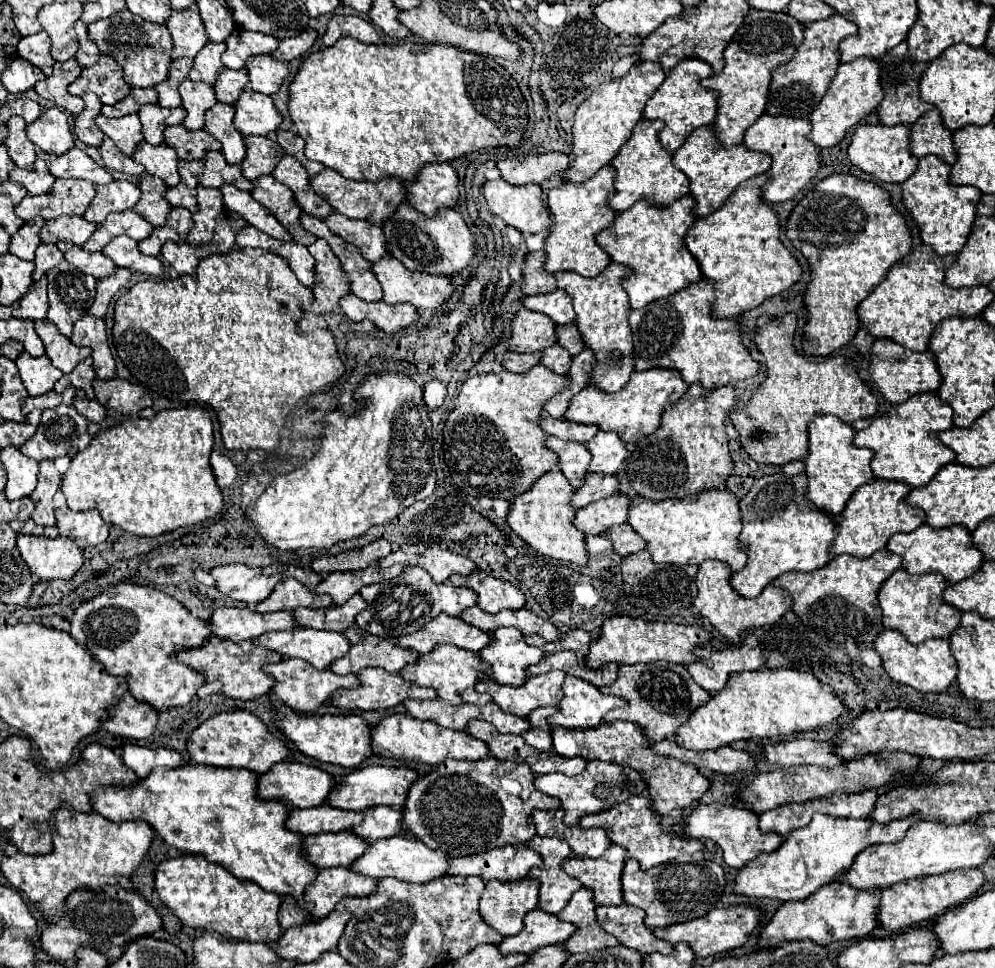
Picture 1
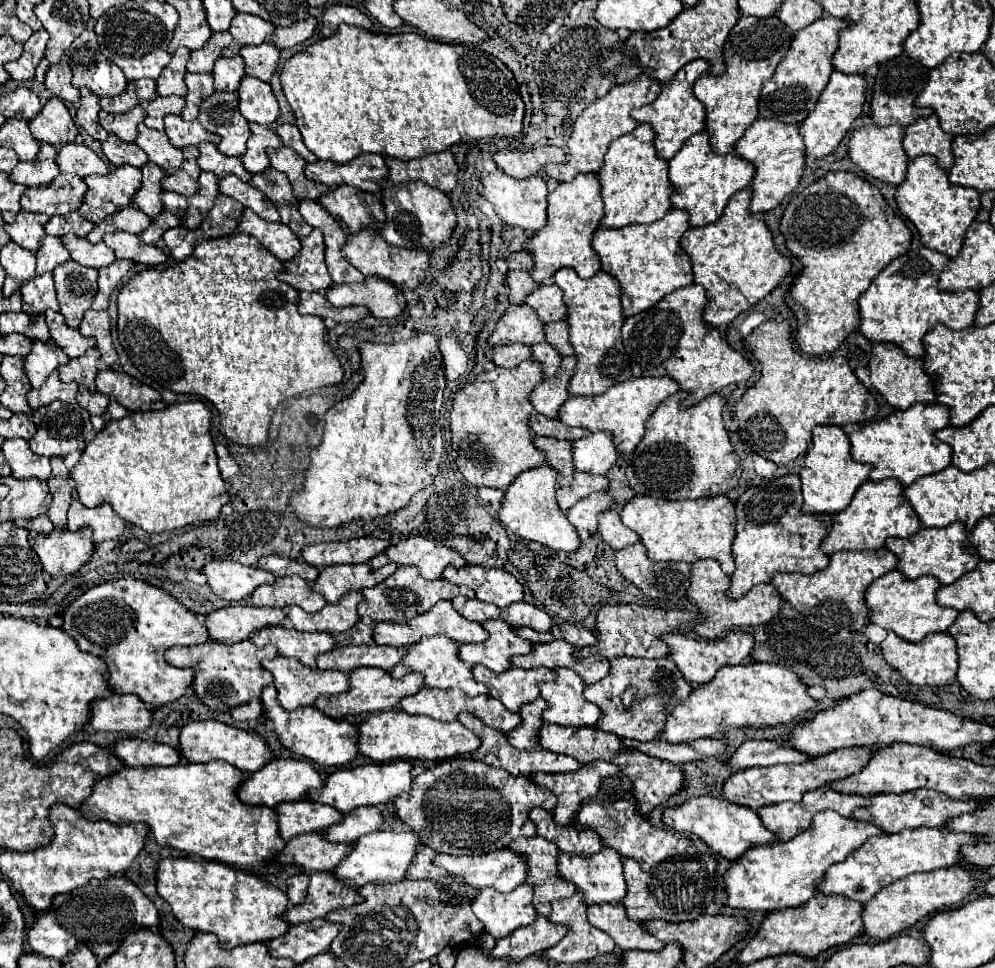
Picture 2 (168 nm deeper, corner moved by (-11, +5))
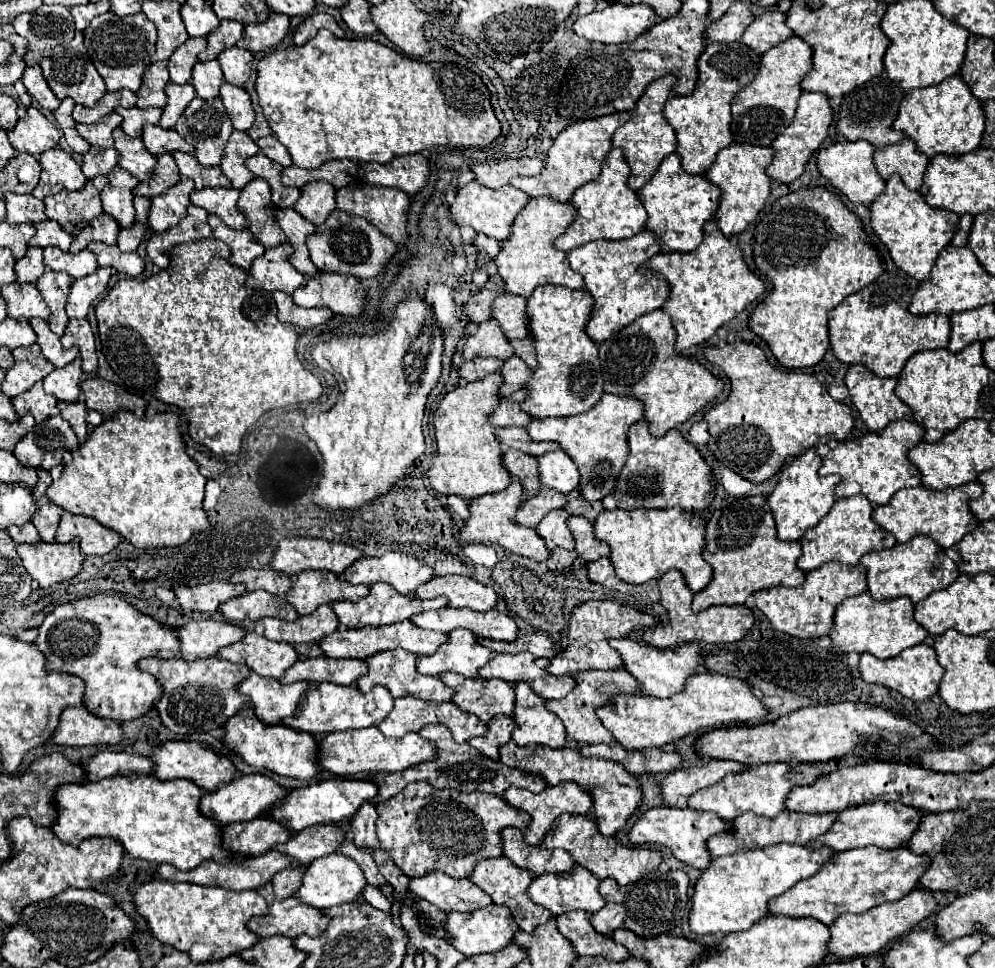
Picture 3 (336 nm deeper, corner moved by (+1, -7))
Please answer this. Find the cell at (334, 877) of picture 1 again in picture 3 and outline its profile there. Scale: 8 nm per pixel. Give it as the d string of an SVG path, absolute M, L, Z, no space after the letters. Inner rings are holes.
M286 898L276 900L266 916L250 918L246 926L258 936L298 938L306 934L316 938L328 926L328 916L324 916L318 908L304 906L298 898Z

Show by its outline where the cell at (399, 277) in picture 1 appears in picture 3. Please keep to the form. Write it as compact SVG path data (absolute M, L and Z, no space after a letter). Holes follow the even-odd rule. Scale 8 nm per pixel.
M336 208L334 214L330 214L324 220L324 226L318 226L312 238L308 238L308 250L310 250L310 260L320 270L352 274L354 278L376 278L384 270L388 260L394 256L396 244L388 240L368 220L346 214L344 210Z

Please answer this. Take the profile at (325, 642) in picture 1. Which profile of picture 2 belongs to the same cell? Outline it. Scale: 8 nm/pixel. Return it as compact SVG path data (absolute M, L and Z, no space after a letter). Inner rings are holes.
M272 626L262 628L250 636L250 640L262 648L266 644L272 644L278 648L282 656L298 658L306 666L316 666L316 658L320 654L326 654L328 650L336 648L334 634L328 632L302 632L296 628L286 626Z

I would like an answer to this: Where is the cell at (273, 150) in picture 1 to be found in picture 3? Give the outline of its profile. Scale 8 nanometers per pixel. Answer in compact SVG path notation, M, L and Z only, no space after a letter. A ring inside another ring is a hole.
M238 130L232 132L228 146L224 148L222 154L220 170L232 182L234 188L240 190L254 178L254 174L244 166L244 160L254 156L256 152L258 152L258 144L246 132L238 132Z

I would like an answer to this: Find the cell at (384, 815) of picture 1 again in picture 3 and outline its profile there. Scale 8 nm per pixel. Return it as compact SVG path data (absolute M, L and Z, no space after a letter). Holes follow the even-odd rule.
M316 824L292 834L286 844L278 844L274 850L292 854L292 858L298 858L298 862L304 862L304 866L308 866L312 860L336 852L342 838L344 832L340 828L330 824Z

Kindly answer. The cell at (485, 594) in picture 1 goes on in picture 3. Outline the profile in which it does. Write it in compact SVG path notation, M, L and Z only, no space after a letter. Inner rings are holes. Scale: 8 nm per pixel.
M434 576L432 580L420 584L414 592L416 598L436 598L446 596L452 608L472 608L478 612L488 612L496 606L496 592L490 586L480 584L466 576Z

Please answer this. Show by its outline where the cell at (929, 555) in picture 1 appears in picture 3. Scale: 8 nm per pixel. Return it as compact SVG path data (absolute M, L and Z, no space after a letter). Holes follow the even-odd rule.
M916 536L904 544L894 544L890 550L864 554L860 564L866 568L868 592L874 600L892 600L906 596L914 604L936 590L944 590L958 578L956 564L944 556L940 546L928 536Z

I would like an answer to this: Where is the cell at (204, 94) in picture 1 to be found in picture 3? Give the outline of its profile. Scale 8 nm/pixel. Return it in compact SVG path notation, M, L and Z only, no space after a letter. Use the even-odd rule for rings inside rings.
M168 82L166 88L164 88L166 96L168 96L168 102L166 106L162 108L162 116L160 116L160 126L164 128L174 128L176 120L182 116L184 108L188 106L188 102L196 96L194 94L194 86L188 82L188 84L174 84L174 82Z

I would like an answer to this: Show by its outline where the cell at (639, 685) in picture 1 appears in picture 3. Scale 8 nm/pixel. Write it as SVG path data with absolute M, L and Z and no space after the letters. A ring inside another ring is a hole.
M624 668L586 670L586 672L578 672L574 678L576 678L576 686L572 688L572 692L562 700L548 700L546 708L562 720L562 724L566 726L566 734L578 744L612 744L614 738L600 724L600 720L594 714L594 708L600 706L604 700L612 698L614 694L636 694L638 688L636 680L630 678L630 674Z

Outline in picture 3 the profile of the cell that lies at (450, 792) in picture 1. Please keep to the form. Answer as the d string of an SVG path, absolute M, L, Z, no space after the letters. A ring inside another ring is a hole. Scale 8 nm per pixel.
M412 782L390 800L378 802L376 812L380 846L408 878L424 876L432 870L440 870L456 880L468 878L478 860L502 856L500 832L506 826L524 830L530 822L528 814L508 806L500 796L436 790L426 782Z

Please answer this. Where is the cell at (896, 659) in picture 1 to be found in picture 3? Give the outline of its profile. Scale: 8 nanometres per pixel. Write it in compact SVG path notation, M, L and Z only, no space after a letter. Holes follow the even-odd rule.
M926 644L912 646L912 648L904 650L900 656L894 656L888 660L878 660L876 656L870 656L870 654L860 654L860 666L858 668L860 668L860 676L864 682L882 684L886 688L898 690L902 696L906 696L914 702L930 698L938 690L940 678L944 676L944 668L936 662L936 652Z

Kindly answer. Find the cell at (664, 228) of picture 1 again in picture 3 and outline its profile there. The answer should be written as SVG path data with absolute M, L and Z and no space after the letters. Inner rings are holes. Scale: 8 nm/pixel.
M644 230L628 240L596 240L568 252L570 268L584 278L584 288L594 298L594 308L586 324L586 334L594 342L608 340L612 332L620 332L636 318L658 310L666 302L668 282L662 276L654 272L650 272L648 276L636 274L638 268L646 264L658 250L660 244L656 236Z

